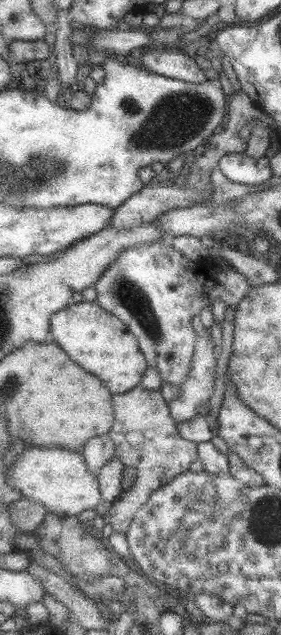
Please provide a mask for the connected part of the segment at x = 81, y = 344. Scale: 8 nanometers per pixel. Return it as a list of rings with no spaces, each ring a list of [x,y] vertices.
[[[83,300],[77,304],[70,303],[66,308],[51,317],[53,341],[63,347],[70,358],[87,369],[89,373],[100,377],[113,395],[129,393],[140,386],[144,375],[148,372],[148,361],[139,345],[139,338],[132,333],[130,326],[107,309],[102,308],[96,301]]]

